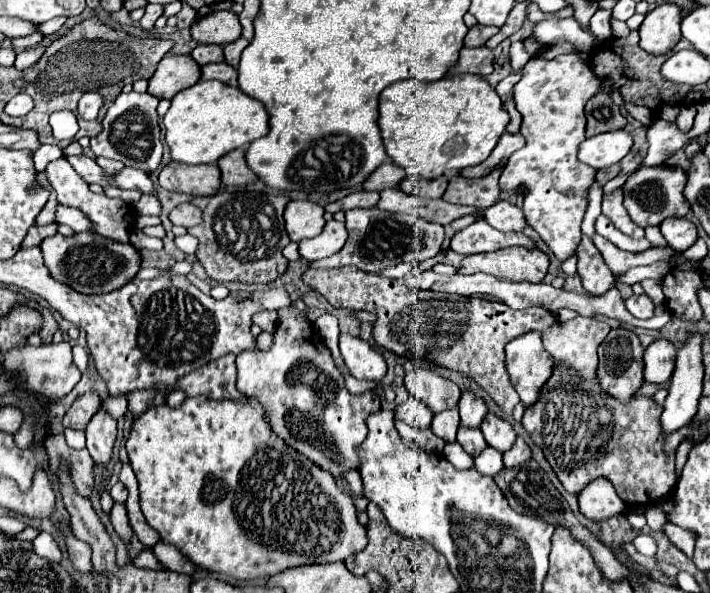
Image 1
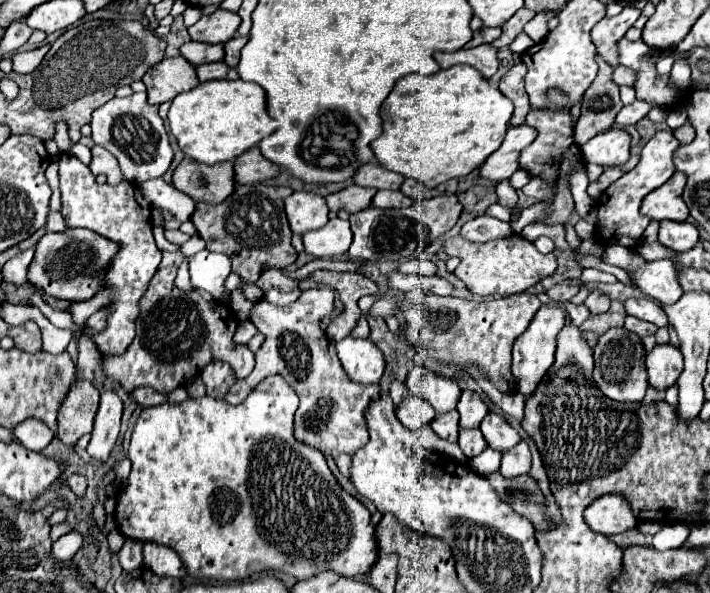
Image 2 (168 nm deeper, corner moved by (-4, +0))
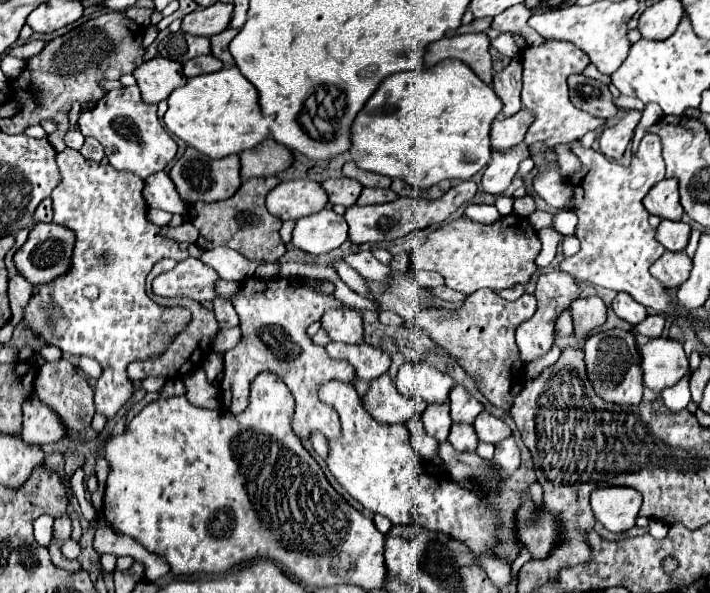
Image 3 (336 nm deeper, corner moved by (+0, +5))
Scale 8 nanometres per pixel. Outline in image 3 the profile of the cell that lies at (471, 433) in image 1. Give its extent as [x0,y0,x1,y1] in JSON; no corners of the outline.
[448,423,478,451]

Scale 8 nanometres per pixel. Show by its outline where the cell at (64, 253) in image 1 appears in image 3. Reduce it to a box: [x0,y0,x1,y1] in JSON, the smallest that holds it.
[14,223,74,285]

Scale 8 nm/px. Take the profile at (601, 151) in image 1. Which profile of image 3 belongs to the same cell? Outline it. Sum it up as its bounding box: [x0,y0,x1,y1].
[598,111,640,159]

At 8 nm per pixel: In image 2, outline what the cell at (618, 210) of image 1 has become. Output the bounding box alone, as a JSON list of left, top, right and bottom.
[594,130,678,250]

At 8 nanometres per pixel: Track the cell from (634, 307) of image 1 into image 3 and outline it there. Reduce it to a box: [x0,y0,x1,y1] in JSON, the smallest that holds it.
[612,293,648,325]

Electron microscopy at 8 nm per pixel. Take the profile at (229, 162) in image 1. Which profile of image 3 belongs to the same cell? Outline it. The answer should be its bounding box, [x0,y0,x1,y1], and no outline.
[240,139,292,179]

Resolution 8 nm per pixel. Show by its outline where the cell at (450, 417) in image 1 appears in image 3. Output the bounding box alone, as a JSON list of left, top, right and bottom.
[422,403,452,443]

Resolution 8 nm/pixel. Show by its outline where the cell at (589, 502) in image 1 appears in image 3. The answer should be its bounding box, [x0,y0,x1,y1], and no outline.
[590,487,642,533]

